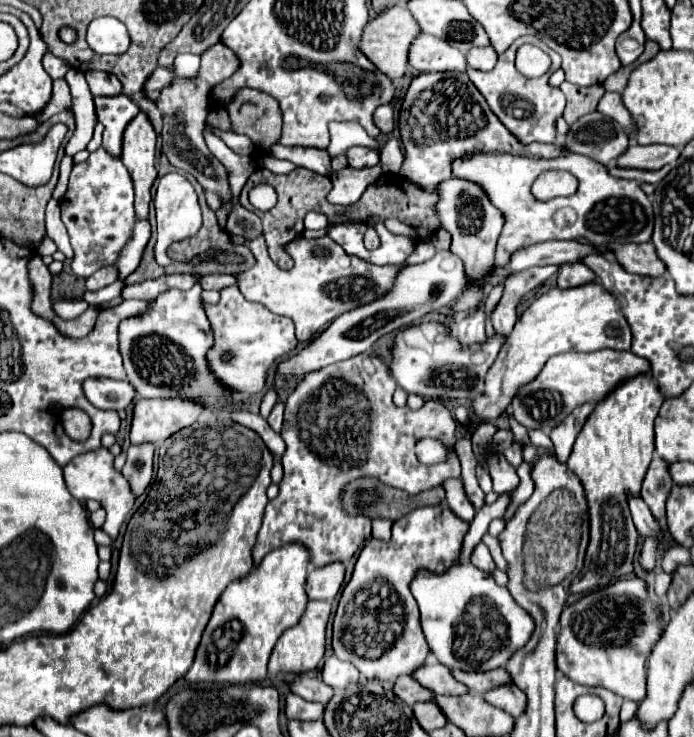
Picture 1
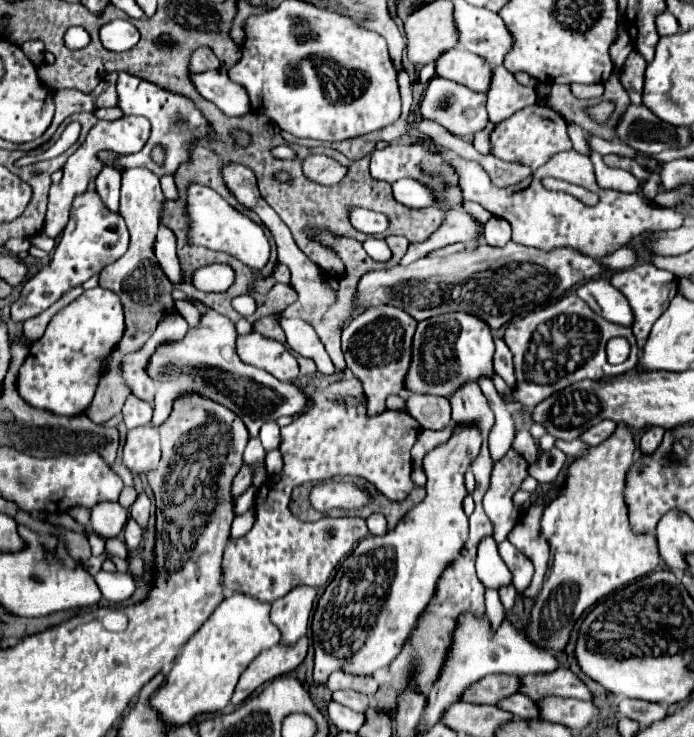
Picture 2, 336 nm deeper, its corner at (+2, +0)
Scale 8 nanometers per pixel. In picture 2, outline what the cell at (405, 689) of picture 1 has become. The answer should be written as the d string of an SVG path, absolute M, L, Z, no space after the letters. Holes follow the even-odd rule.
M489 674L477 684L471 684L463 700L465 702L475 702L475 704L497 704L503 698L509 698L511 694L517 694L521 688L521 678L519 676L509 676L509 674Z

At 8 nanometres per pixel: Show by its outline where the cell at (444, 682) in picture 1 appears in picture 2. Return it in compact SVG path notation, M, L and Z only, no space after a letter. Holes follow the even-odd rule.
M525 694L509 696L509 700L501 700L501 704L497 704L497 706L499 706L499 708L505 708L505 710L509 710L509 712L515 712L517 718L525 718L525 720L539 718L537 702L531 700L531 698L525 696Z

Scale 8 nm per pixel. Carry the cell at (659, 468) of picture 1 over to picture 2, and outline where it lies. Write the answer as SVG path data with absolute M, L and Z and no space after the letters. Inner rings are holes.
M647 428L647 432L641 436L641 452L655 452L663 440L663 432L663 428Z

